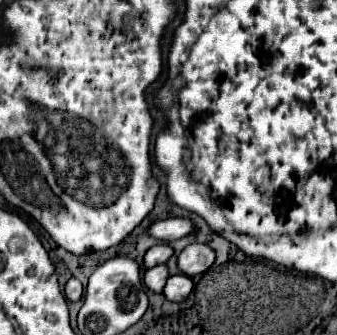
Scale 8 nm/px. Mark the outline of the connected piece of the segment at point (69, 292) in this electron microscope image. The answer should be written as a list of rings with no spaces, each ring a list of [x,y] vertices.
[[[71,277],[71,279],[67,281],[67,285],[65,285],[65,297],[67,297],[69,301],[79,301],[79,299],[81,299],[81,293],[83,293],[81,283],[79,283],[75,277]]]

